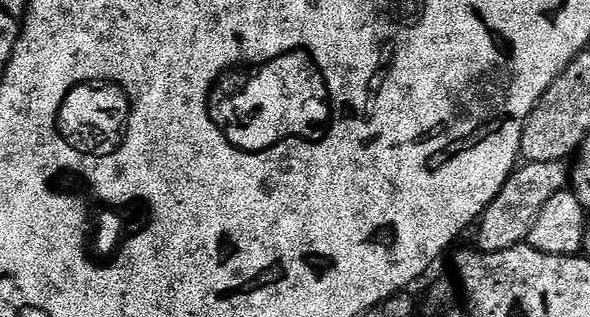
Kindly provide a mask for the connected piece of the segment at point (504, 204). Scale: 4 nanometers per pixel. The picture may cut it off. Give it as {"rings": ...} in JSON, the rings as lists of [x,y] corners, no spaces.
{"rings":[[[566,161],[523,162],[516,165],[505,180],[501,192],[497,192],[495,199],[483,210],[483,217],[478,219],[478,249],[485,254],[492,254],[524,245],[537,216],[541,216],[541,208],[545,208],[545,204],[549,204],[557,192],[568,189],[568,186],[569,166]]]}

